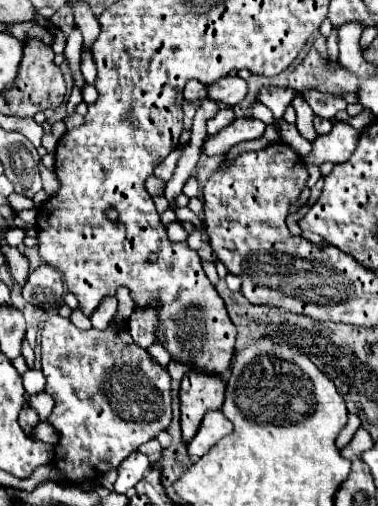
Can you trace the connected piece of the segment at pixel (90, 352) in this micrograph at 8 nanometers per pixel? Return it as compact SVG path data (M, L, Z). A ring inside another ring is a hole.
M55 314L43 326L41 354L43 374L47 378L45 394L55 400L49 422L59 436L53 466L65 476L67 482L83 484L97 480L109 470L117 470L129 454L133 454L141 444L153 440L171 424L171 376L165 366L155 362L147 350L135 344L127 322L119 324L111 320L107 330L91 328L81 332L69 318Z

